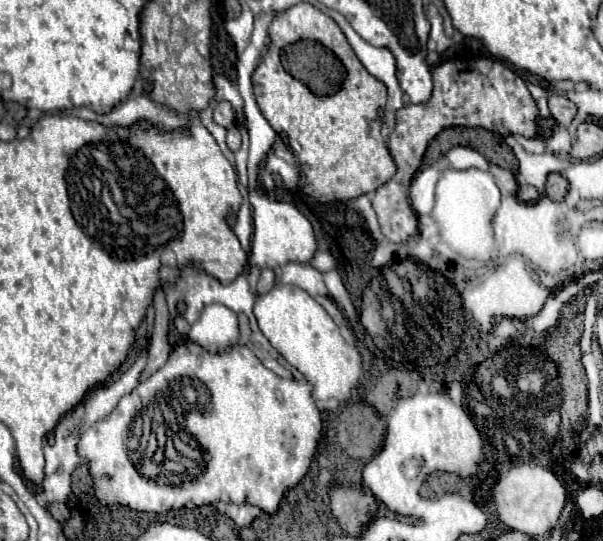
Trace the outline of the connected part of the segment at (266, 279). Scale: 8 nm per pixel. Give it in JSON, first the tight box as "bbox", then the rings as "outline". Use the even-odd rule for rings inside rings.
{"bbox":[256,268,276,294],"outline":[[[264,268],[262,274],[260,274],[260,278],[258,278],[256,292],[258,292],[258,294],[266,294],[274,284],[276,284],[276,282],[274,282],[274,272],[272,272],[270,268]]]}

